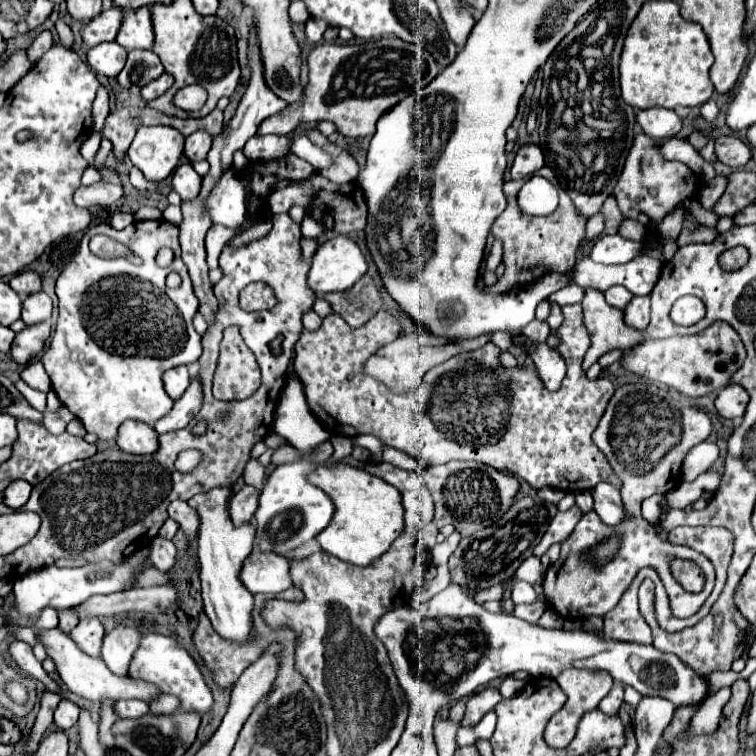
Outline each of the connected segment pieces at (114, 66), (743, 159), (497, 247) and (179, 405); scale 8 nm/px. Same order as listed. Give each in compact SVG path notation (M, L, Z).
M101 42L87 52L89 66L101 76L117 76L127 60L127 50L121 48L117 42Z
M719 136L719 138L715 138L715 152L717 152L717 158L731 168L745 166L753 156L751 148L737 136Z
M493 240L493 244L491 244L491 248L489 248L489 254L487 254L487 260L485 260L485 264L487 264L487 268L489 270L495 270L499 264L501 264L501 260L503 260L503 252L501 252L501 240Z
M191 378L189 388L173 404L171 412L167 416L163 416L155 424L155 432L157 434L167 434L167 432L185 428L195 418L195 414L199 412L199 408L201 408L201 382L199 382L199 378Z

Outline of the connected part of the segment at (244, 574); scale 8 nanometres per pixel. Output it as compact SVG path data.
M251 552L241 568L241 582L251 594L279 594L293 586L291 560L275 552Z

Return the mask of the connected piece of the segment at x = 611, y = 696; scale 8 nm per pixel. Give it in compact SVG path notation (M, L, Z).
M615 684L611 688L611 692L601 700L599 710L603 710L605 714L617 714L617 710L621 708L621 704L623 704L623 686Z

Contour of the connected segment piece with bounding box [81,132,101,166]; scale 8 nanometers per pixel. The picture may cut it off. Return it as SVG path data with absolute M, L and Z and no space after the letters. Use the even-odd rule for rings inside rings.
M93 132L87 140L85 140L85 146L81 146L81 154L83 158L89 162L89 166L93 166L95 162L95 154L99 150L99 142L101 142L101 136L97 132Z

